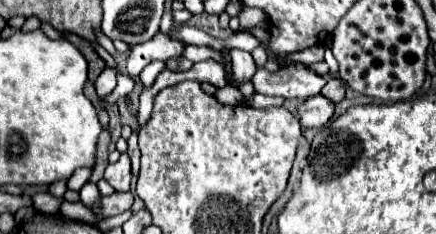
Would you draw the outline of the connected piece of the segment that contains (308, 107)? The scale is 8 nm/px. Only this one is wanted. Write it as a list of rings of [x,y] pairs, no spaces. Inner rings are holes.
[[[322,95],[308,97],[306,101],[302,101],[298,105],[296,115],[298,115],[298,121],[304,131],[306,129],[322,129],[334,115],[334,103],[330,103]]]

